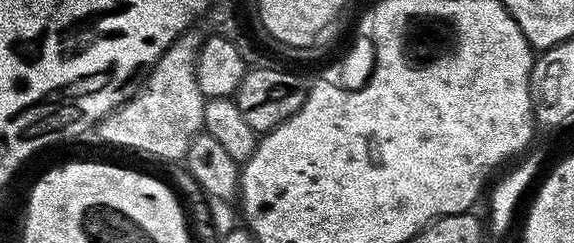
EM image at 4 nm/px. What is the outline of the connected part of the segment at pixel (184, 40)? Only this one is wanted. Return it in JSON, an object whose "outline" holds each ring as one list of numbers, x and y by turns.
{"outline":[[203,28,184,30,177,41,156,60,155,65,150,67,135,93,112,114,103,117,95,133,113,146,140,150,155,158,182,159,191,141,203,129,205,99,197,84,195,62,199,58,199,49,207,43,208,37,208,31]]}

